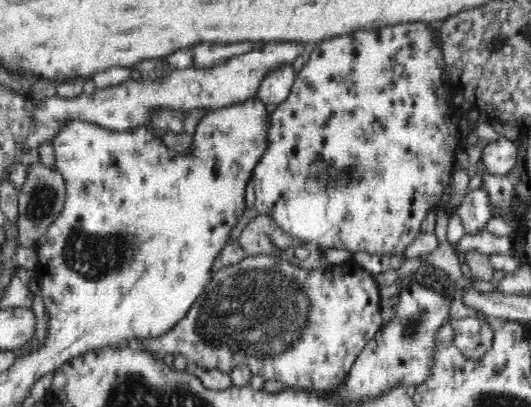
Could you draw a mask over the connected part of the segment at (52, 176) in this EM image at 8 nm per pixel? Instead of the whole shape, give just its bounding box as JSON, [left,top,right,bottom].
[17,163,65,248]

